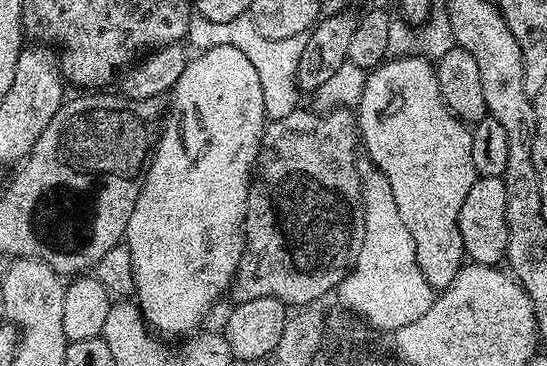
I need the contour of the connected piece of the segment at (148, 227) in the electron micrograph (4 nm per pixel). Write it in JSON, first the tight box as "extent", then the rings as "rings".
{"extent":[125,46,266,337],"rings":[[[215,46],[202,49],[198,54],[192,55],[188,59],[181,78],[177,78],[174,88],[169,93],[169,111],[165,116],[163,131],[159,133],[159,142],[155,145],[153,155],[147,165],[141,194],[137,198],[137,206],[133,206],[133,215],[129,218],[125,237],[129,253],[132,254],[133,278],[135,279],[134,299],[138,303],[139,312],[147,322],[148,329],[154,330],[160,337],[190,337],[200,327],[198,324],[210,314],[211,307],[223,295],[225,297],[228,295],[231,283],[235,280],[235,271],[243,257],[247,195],[249,194],[255,159],[259,156],[259,145],[263,142],[266,120],[265,98],[261,94],[261,78],[257,78],[257,70],[253,67],[253,62],[249,62],[249,58],[245,58],[245,54],[241,54],[241,50],[237,50],[233,46]]]}

